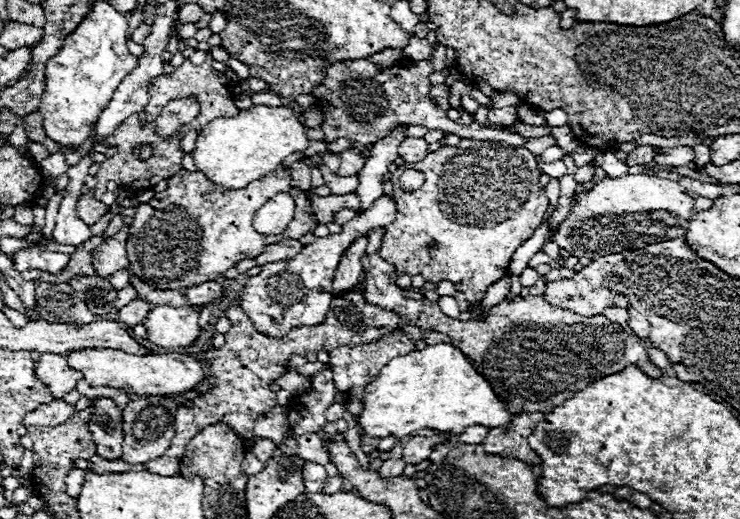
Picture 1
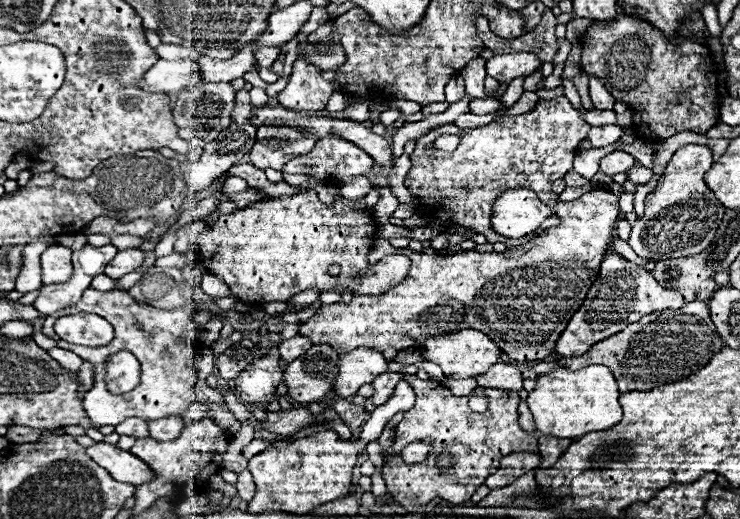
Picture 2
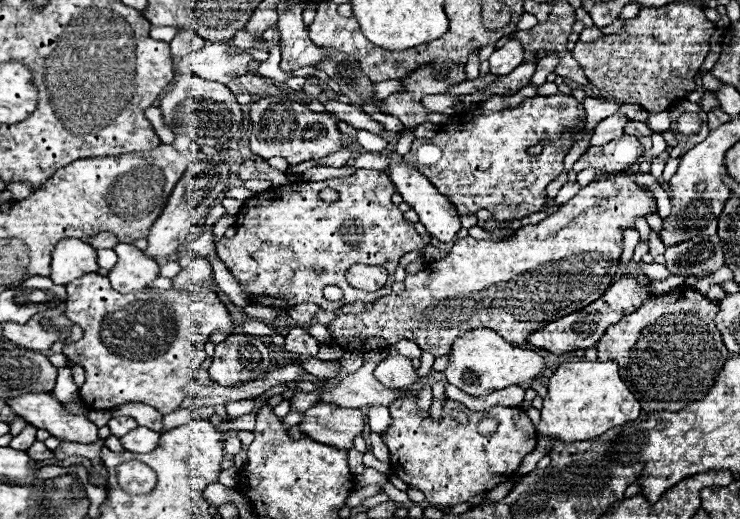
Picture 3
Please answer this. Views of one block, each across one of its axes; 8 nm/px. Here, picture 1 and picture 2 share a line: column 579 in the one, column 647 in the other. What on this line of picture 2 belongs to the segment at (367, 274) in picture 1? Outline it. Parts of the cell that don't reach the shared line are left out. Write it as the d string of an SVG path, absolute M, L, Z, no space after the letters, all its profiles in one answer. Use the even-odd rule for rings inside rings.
M696 300L684 304L676 312L652 312L650 316L642 316L638 322L628 324L628 328L622 332L596 342L586 354L560 358L558 366L575 371L586 368L588 364L604 364L616 376L622 394L632 390L646 392L696 374L722 348L724 344L716 332L714 322L710 320L708 304Z

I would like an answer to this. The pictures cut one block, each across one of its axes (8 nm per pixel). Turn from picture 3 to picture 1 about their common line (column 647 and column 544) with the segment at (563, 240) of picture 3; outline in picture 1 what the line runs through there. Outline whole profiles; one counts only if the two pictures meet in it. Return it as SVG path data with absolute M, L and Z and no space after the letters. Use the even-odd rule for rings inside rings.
M462 140L460 144L468 144L468 148L458 146L442 146L436 152L430 152L422 162L404 162L392 172L394 196L398 204L398 216L394 224L386 226L380 256L386 256L396 268L396 272L410 276L424 276L426 282L442 282L450 280L458 292L466 296L466 300L474 306L480 304L488 286L498 282L508 272L508 262L512 252L522 246L534 230L540 226L550 200L540 188L540 168L536 156L522 148L510 146L506 142L488 142L488 140ZM404 170L424 172L424 184L420 190L404 192L400 188L400 176ZM436 242L438 248L428 252L428 244Z

